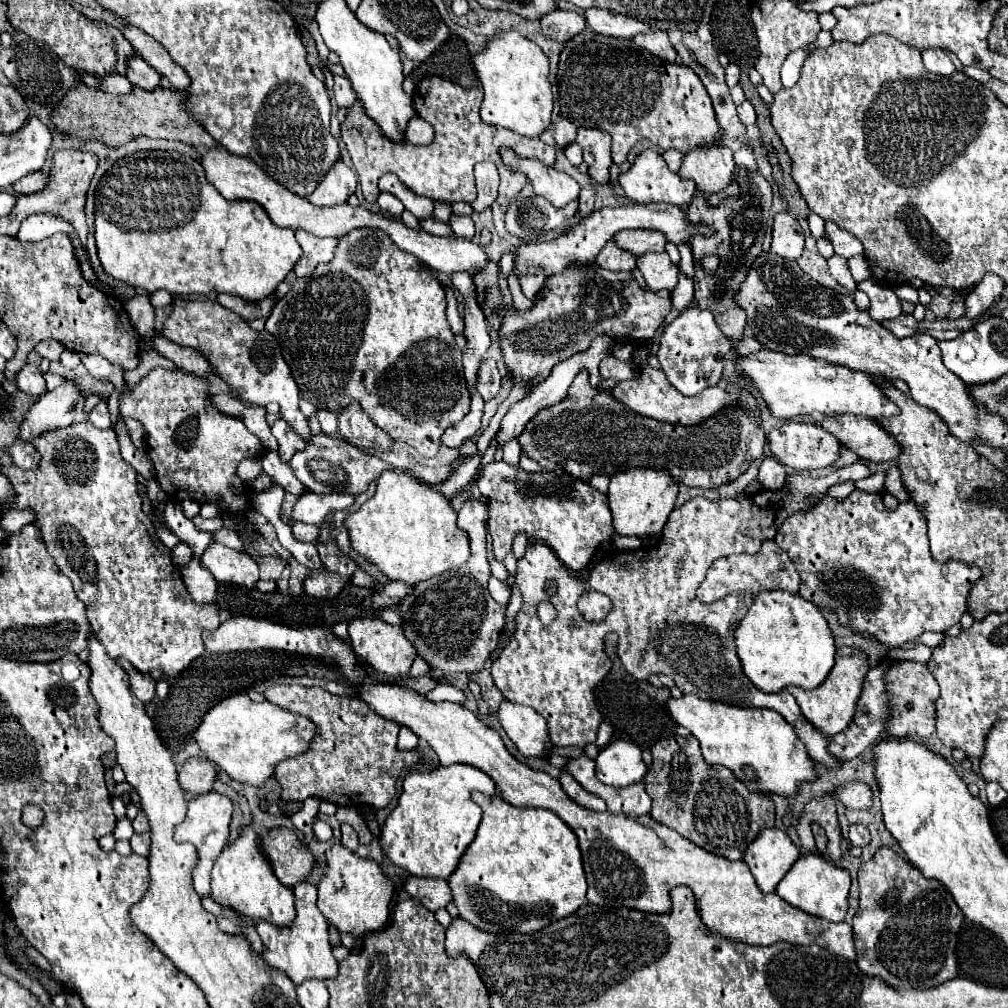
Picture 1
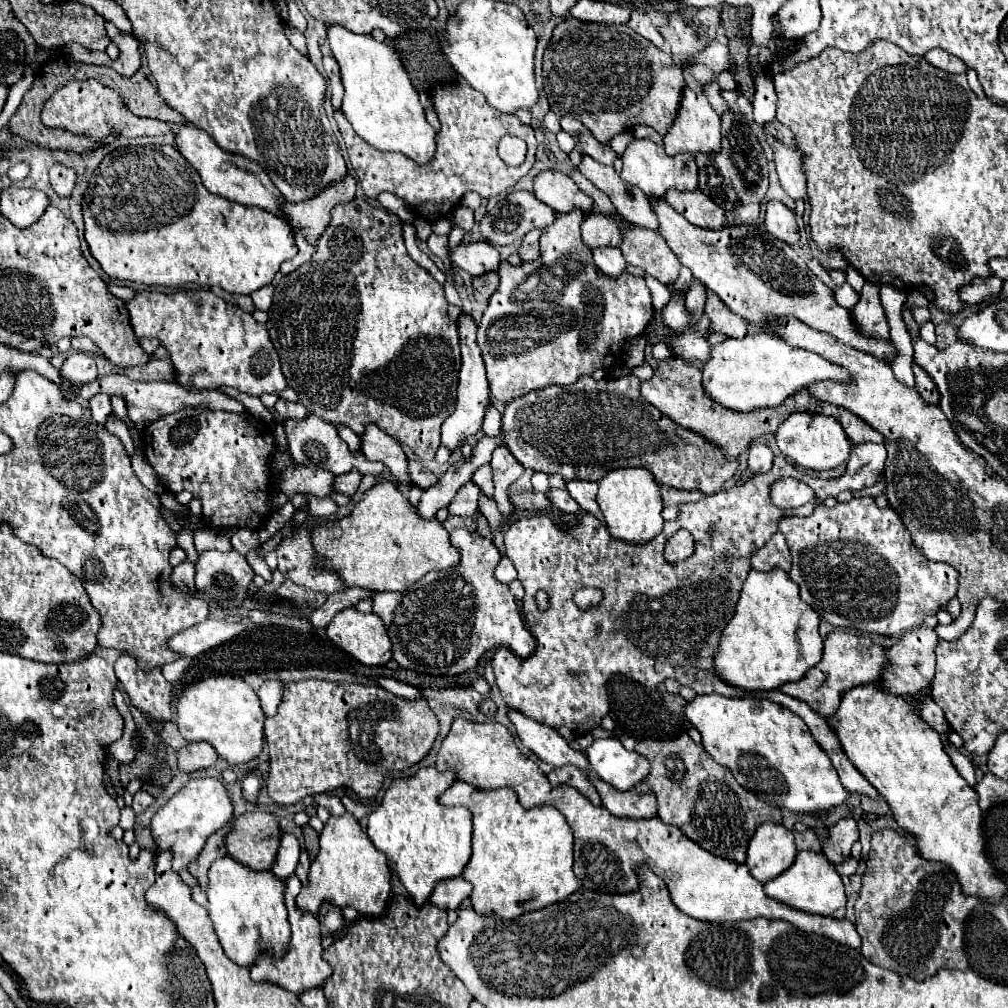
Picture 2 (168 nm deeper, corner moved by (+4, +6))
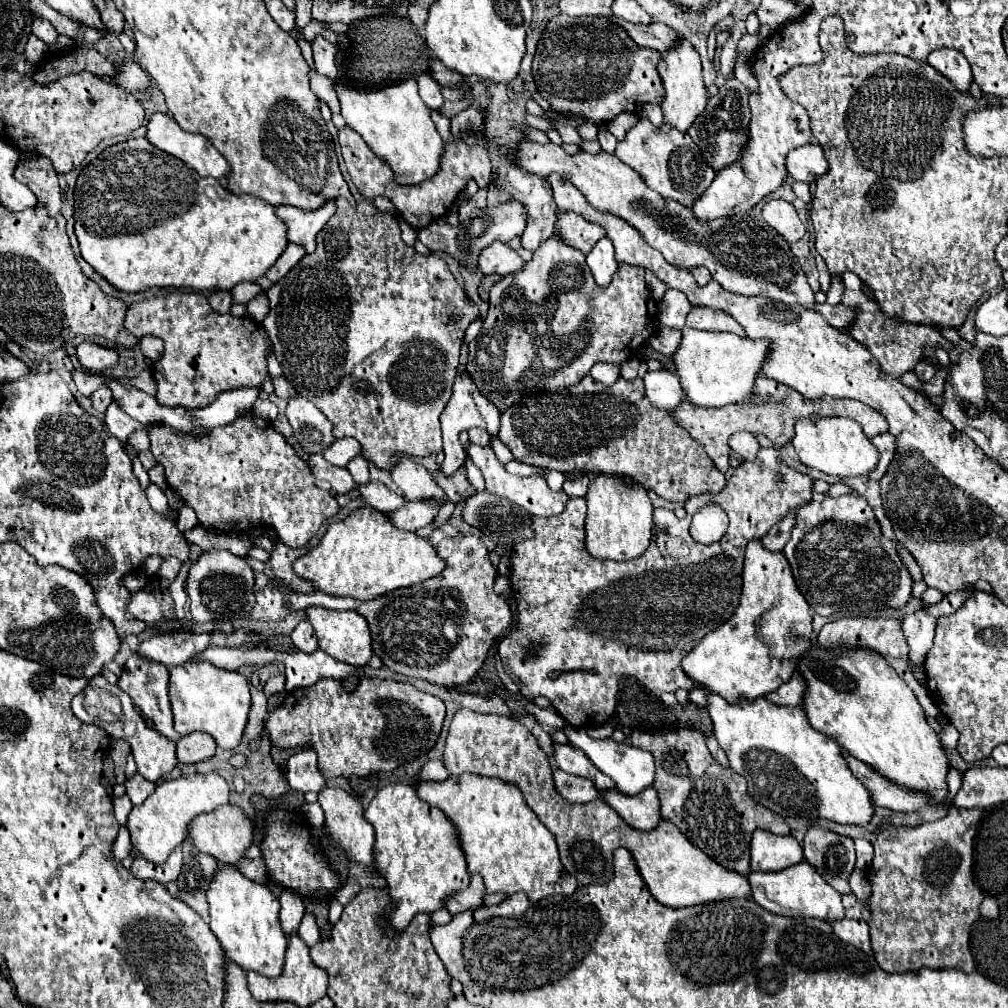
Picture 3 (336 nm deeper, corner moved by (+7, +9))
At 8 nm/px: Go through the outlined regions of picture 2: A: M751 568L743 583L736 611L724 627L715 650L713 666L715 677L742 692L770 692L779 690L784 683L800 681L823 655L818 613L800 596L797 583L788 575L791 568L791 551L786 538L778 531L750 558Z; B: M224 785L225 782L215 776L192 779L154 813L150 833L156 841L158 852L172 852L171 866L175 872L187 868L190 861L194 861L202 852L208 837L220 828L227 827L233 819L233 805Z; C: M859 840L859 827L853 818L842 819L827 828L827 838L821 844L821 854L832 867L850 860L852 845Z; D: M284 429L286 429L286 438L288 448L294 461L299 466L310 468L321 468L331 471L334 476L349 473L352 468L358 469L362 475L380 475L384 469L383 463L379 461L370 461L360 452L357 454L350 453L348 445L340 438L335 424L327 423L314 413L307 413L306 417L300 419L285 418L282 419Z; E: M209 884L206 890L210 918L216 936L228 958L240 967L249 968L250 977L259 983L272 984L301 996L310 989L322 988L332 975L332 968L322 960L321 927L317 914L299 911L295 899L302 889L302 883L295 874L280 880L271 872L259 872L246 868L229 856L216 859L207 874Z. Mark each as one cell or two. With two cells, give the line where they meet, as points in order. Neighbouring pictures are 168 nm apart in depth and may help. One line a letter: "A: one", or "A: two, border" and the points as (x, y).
A: two, border (751, 568), (766, 570), (779, 565), (787, 572)
B: one
C: one
D: one
E: two, border (284, 880), (282, 896), (290, 922), (288, 948), (278, 959), (262, 954), (248, 967)

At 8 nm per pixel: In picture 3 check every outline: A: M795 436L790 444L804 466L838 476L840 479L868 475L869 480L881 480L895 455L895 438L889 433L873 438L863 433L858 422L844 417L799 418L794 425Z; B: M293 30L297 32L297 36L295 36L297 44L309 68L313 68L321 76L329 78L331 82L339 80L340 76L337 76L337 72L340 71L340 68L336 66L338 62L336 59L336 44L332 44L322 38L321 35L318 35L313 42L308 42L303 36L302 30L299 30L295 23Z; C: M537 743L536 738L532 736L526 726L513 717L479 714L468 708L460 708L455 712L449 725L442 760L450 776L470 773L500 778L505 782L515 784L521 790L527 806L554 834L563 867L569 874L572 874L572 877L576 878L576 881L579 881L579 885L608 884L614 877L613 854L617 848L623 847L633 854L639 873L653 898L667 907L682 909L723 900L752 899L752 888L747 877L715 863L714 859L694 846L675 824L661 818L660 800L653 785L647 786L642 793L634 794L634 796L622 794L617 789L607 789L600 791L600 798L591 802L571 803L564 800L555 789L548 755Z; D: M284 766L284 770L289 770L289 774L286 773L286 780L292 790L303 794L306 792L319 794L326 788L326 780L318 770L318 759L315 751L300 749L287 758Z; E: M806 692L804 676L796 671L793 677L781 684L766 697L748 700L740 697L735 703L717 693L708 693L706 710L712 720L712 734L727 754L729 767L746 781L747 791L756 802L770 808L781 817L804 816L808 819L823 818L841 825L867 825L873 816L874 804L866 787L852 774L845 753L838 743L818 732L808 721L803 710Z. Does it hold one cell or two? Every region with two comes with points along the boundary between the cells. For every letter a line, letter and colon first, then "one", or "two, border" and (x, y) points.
A: two, border (870, 438), (878, 452), (878, 460), (877, 464), (868, 474)
B: two, border (312, 42), (312, 57), (316, 69)
C: two, border (600, 798), (623, 820), (637, 829), (646, 830), (654, 828), (661, 818)
D: one
E: two, border (765, 697), (779, 705), (800, 705), (802, 707)

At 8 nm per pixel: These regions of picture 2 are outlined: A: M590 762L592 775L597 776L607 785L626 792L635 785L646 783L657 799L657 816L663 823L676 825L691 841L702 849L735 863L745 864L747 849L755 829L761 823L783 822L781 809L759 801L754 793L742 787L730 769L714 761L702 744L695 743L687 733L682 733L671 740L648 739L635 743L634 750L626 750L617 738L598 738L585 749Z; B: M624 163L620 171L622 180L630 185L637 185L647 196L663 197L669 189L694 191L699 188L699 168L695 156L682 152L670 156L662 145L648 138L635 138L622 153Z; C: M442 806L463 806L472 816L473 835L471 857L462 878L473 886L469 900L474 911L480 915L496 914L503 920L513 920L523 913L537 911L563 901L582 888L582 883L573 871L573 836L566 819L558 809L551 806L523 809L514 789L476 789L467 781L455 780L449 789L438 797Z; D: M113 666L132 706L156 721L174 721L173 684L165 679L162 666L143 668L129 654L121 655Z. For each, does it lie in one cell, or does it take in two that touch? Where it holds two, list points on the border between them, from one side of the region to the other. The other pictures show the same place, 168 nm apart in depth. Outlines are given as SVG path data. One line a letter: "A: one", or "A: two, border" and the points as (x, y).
A: two, border (633, 750), (642, 754), (650, 765), (649, 773), (643, 782)
B: one
C: one
D: one

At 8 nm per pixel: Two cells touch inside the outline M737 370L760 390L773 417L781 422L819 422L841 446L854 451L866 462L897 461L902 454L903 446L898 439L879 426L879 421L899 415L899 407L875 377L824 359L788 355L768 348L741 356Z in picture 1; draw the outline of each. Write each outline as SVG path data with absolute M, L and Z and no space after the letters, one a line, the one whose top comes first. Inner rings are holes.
M763 348L741 356L737 370L760 390L773 417L784 421L818 423L823 418L855 417L871 422L885 421L899 415L899 407L875 377L843 365L829 363L809 355L788 355Z
M841 417L823 418L821 427L841 443L841 446L854 451L860 460L874 463L897 461L903 446L879 422L866 418Z

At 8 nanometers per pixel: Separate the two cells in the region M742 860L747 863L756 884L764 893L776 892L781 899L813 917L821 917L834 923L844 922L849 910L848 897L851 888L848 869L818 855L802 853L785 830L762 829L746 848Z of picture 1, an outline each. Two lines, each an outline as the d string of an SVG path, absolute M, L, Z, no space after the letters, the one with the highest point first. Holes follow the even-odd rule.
M764 828L743 853L759 889L770 894L777 890L782 878L801 857L802 851L785 830Z
M802 853L786 876L782 878L775 892L793 907L802 909L813 917L821 917L830 922L844 922L849 910L849 889L851 877L848 869L837 862L825 860L818 855Z

